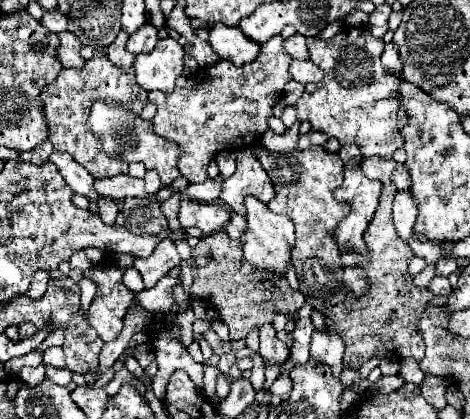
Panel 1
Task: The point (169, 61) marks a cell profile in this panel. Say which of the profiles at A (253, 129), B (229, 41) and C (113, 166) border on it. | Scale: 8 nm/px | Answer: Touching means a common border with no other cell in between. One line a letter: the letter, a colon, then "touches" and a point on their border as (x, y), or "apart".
A: touches (164, 91)
B: apart
C: touches (137, 82)

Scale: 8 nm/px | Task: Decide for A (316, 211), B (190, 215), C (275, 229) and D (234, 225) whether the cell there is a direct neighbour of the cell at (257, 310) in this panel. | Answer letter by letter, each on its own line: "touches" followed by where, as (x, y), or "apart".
A: touches (303, 294)
B: touches (213, 232)
C: touches (247, 260)
D: touches (230, 237)

